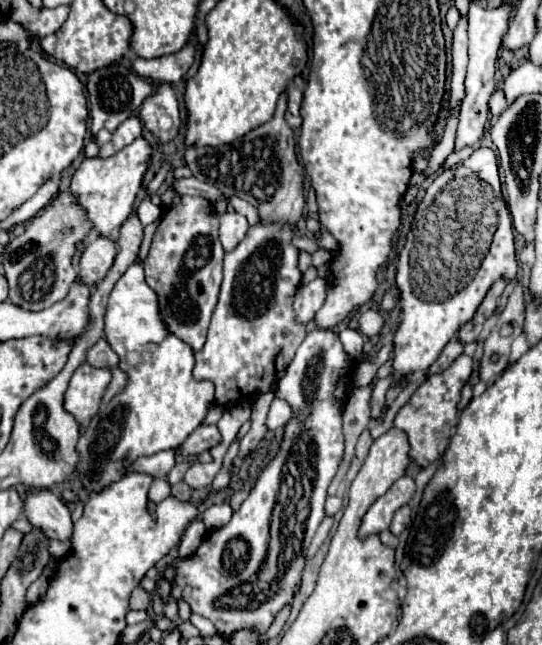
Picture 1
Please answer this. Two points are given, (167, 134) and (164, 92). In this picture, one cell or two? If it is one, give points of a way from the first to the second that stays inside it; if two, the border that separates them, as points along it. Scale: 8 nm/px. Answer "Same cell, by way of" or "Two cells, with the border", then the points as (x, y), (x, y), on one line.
Same cell, by way of (168, 134), (175, 126), (175, 119)

